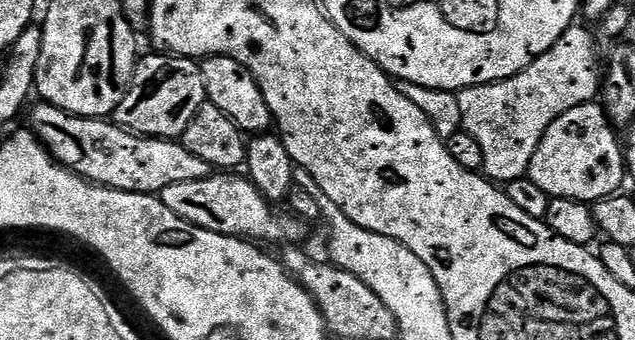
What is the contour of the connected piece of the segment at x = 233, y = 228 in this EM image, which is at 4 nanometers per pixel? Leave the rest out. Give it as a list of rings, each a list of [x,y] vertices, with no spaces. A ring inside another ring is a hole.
[[[212,173],[208,178],[201,179],[200,181],[190,181],[190,182],[181,182],[180,185],[169,186],[167,189],[164,189],[160,192],[160,198],[163,204],[168,209],[172,209],[177,216],[181,217],[184,220],[187,220],[189,223],[197,225],[200,228],[206,228],[212,232],[218,232],[221,235],[236,235],[246,239],[251,239],[254,241],[262,241],[258,239],[267,239],[270,243],[278,243],[277,245],[302,245],[305,244],[306,239],[306,223],[302,219],[297,219],[294,215],[289,215],[288,212],[282,211],[286,209],[279,209],[275,204],[271,203],[266,196],[260,193],[260,189],[256,189],[253,182],[246,178],[245,176],[238,177],[236,173]]]

